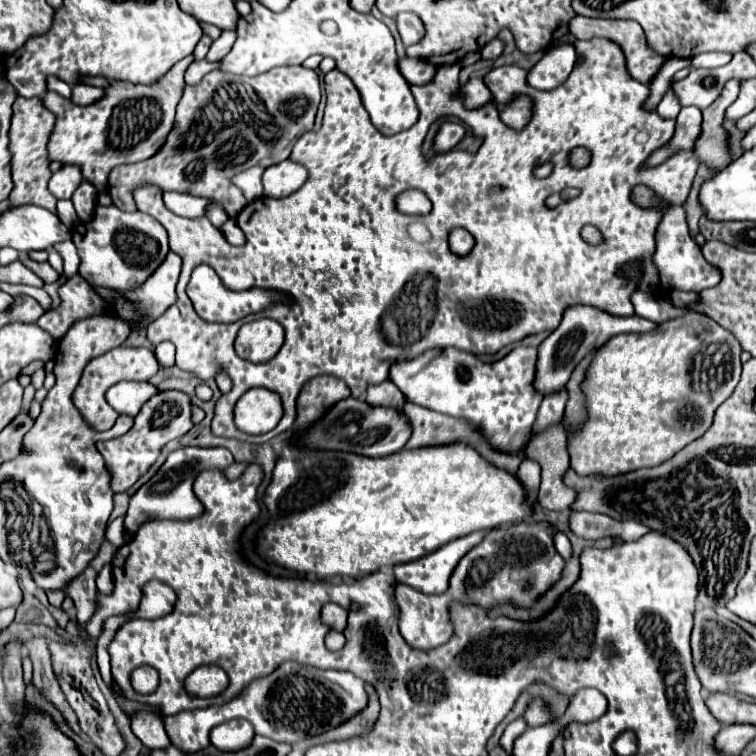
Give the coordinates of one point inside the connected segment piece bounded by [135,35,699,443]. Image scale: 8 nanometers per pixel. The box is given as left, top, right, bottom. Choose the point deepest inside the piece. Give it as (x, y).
(367, 296)

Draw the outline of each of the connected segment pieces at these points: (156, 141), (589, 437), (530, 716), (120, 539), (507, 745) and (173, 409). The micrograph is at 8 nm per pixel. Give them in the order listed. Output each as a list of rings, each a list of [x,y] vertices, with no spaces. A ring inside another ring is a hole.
[[[193,55],[181,59],[175,67],[171,67],[171,71],[167,71],[167,75],[163,75],[163,79],[155,81],[153,85],[131,85],[127,81],[109,79],[105,95],[85,107],[47,91],[43,95],[43,105],[55,115],[55,127],[47,143],[49,159],[59,163],[81,165],[85,181],[93,183],[99,191],[103,191],[107,175],[113,167],[123,163],[145,161],[155,155],[155,151],[159,151],[159,147],[165,143],[165,137],[169,135],[175,121],[175,107],[185,89],[183,73],[191,63]]]
[[[687,313],[687,315],[683,315],[683,317],[669,319],[669,321],[661,323],[655,331],[649,331],[649,333],[623,333],[623,335],[611,337],[603,347],[599,347],[599,349],[595,351],[595,355],[593,355],[593,359],[591,359],[591,365],[587,367],[585,377],[583,377],[583,381],[581,381],[581,391],[583,391],[583,395],[585,395],[585,411],[587,411],[587,415],[585,415],[585,419],[583,419],[579,425],[575,425],[575,431],[567,431],[567,451],[569,451],[569,457],[571,457],[571,469],[573,469],[577,475],[591,475],[591,473],[621,475],[621,473],[635,471],[635,469],[641,469],[641,467],[655,467],[655,465],[659,465],[659,463],[671,459],[671,455],[675,455],[675,451],[681,451],[681,447],[685,447],[687,443],[691,443],[693,439],[701,437],[701,435],[707,431],[707,427],[709,427],[711,421],[713,421],[715,409],[721,405],[721,395],[723,395],[723,399],[727,399],[727,397],[733,393],[733,389],[735,389],[735,385],[737,385],[737,381],[739,381],[739,375],[733,375],[733,377],[731,377],[731,365],[733,365],[733,371],[739,371],[739,369],[741,369],[739,353],[741,353],[741,347],[739,347],[739,343],[733,339],[733,335],[729,335],[729,333],[727,333],[723,327],[719,327],[713,319],[709,319],[707,315],[701,315],[701,313]],[[703,343],[711,343],[711,345],[715,347],[715,351],[731,351],[731,361],[727,359],[727,361],[721,363],[721,369],[715,371],[715,381],[711,381],[711,385],[709,385],[707,389],[701,389],[701,387],[699,387],[699,383],[697,383],[697,379],[695,379],[697,375],[695,375],[695,371],[693,371],[693,361],[691,361],[691,355],[695,355],[695,351],[699,351],[699,347],[703,347]],[[693,389],[695,389],[699,395],[707,395],[707,399],[711,399],[711,405],[717,405],[717,407],[701,407],[701,399],[699,399],[699,395],[695,395],[695,409],[693,409],[693,407],[691,407],[691,405],[693,405]]]
[[[541,701],[531,703],[531,707],[529,707],[527,713],[525,713],[525,721],[529,721],[531,727],[533,727],[533,725],[537,727],[537,725],[543,725],[543,723],[549,721],[549,713],[545,711],[545,707],[543,707]]]
[[[125,514],[121,515],[121,517],[117,517],[114,521],[108,524],[106,532],[105,532],[105,538],[109,539],[111,543],[115,543],[117,547],[121,547],[121,545],[124,545],[124,519]]]
[[[523,719],[513,721],[513,723],[505,729],[499,743],[507,753],[510,755],[512,754],[515,739],[517,739],[517,737],[519,737],[519,735],[521,735],[524,731],[525,721],[523,721]],[[521,727],[523,727],[523,729],[521,729]]]
[[[161,391],[159,395],[151,397],[141,407],[141,411],[135,415],[135,423],[125,435],[121,435],[117,439],[97,443],[97,451],[103,455],[107,471],[111,475],[113,492],[127,491],[157,461],[163,445],[173,441],[173,439],[183,437],[191,427],[193,427],[193,423],[191,423],[191,403],[189,403],[185,393],[181,393],[181,391]]]

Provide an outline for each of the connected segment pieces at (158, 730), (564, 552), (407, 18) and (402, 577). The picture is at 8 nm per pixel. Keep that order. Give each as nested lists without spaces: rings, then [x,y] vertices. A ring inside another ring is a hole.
[[[137,713],[131,717],[131,727],[133,727],[133,733],[141,739],[141,743],[149,749],[167,749],[171,744],[163,729],[163,721],[155,719],[155,715]]]
[[[559,531],[559,533],[555,535],[555,547],[557,547],[557,551],[561,553],[563,559],[567,559],[569,555],[572,555],[571,543],[563,531]]]
[[[403,12],[397,15],[395,21],[405,47],[415,45],[415,43],[419,43],[419,39],[423,39],[423,35],[425,35],[425,27],[423,27],[423,21],[421,21],[419,15]]]
[[[489,529],[475,531],[471,535],[465,535],[457,541],[443,545],[441,549],[437,549],[435,553],[431,553],[423,559],[395,567],[397,583],[411,585],[423,593],[445,593],[449,587],[449,577],[453,575],[453,569],[457,567],[459,559],[467,551],[471,551],[471,547],[481,543],[487,533],[489,533]]]

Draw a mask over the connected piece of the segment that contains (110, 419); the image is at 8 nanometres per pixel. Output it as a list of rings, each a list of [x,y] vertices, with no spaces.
[[[123,345],[111,349],[109,353],[95,357],[87,369],[83,371],[83,377],[79,381],[79,387],[75,389],[73,395],[73,403],[79,409],[79,413],[83,415],[83,419],[95,429],[95,431],[107,431],[111,429],[111,425],[117,419],[115,411],[107,411],[107,399],[105,393],[111,385],[123,381],[123,379],[133,379],[133,381],[145,381],[151,379],[155,373],[159,371],[159,365],[154,352],[147,348],[129,348]]]

